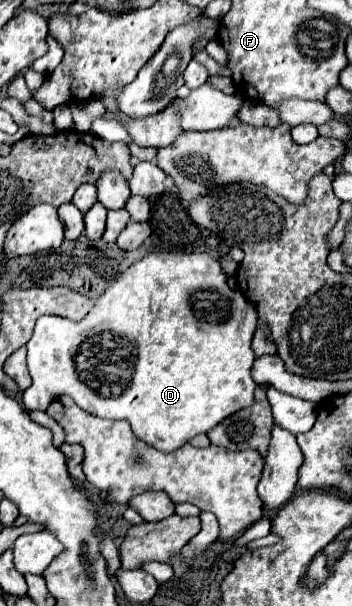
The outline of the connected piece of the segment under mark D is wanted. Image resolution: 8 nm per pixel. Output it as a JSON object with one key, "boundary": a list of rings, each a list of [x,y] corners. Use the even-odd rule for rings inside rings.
{"boundary":[[[153,252],[153,254],[147,254],[143,260],[129,266],[119,276],[119,280],[115,280],[101,294],[95,308],[91,308],[85,314],[85,318],[73,322],[69,318],[47,314],[47,316],[41,316],[37,320],[35,332],[33,332],[31,340],[27,342],[27,366],[29,366],[29,374],[31,374],[33,382],[23,392],[23,406],[29,412],[31,410],[45,410],[53,398],[71,396],[79,408],[83,408],[85,412],[89,412],[93,416],[113,418],[113,420],[127,420],[131,424],[133,432],[141,440],[145,440],[147,444],[151,444],[159,450],[165,450],[165,452],[179,450],[183,444],[187,444],[195,436],[207,434],[213,426],[217,426],[219,422],[229,418],[229,414],[235,414],[237,410],[243,410],[245,406],[251,406],[255,402],[255,392],[257,392],[257,386],[259,386],[251,378],[251,368],[253,368],[253,362],[255,362],[251,340],[253,340],[255,328],[257,328],[257,310],[255,310],[255,306],[241,292],[229,288],[227,276],[221,270],[217,260],[213,260],[207,254],[183,254],[183,252]]]}

